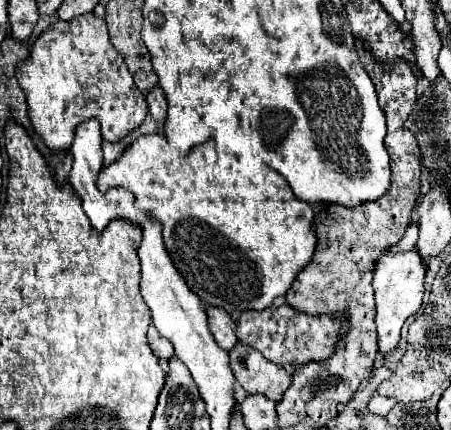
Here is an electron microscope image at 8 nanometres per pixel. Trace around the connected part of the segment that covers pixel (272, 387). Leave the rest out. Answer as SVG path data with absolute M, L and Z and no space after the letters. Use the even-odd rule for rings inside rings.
M236 343L228 355L234 377L246 393L262 393L276 403L282 401L282 395L292 383L290 373L284 367L278 367L244 343Z

